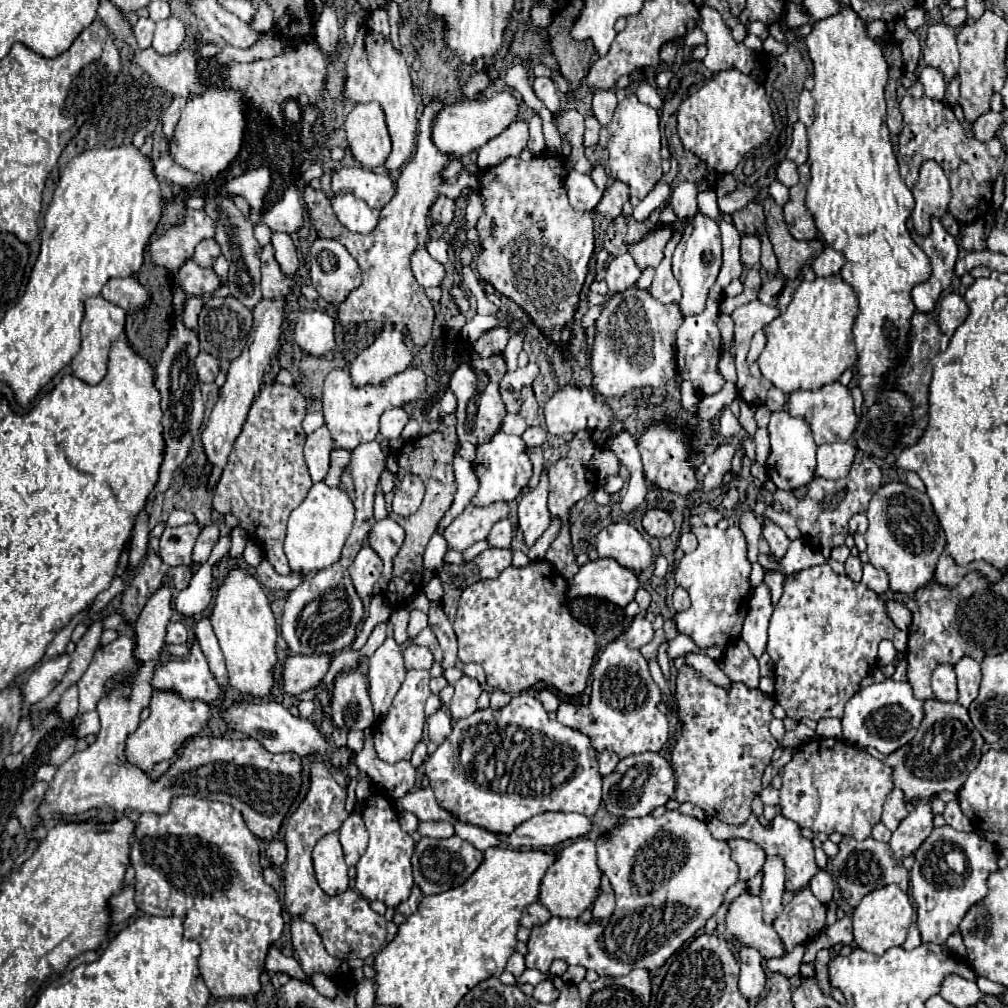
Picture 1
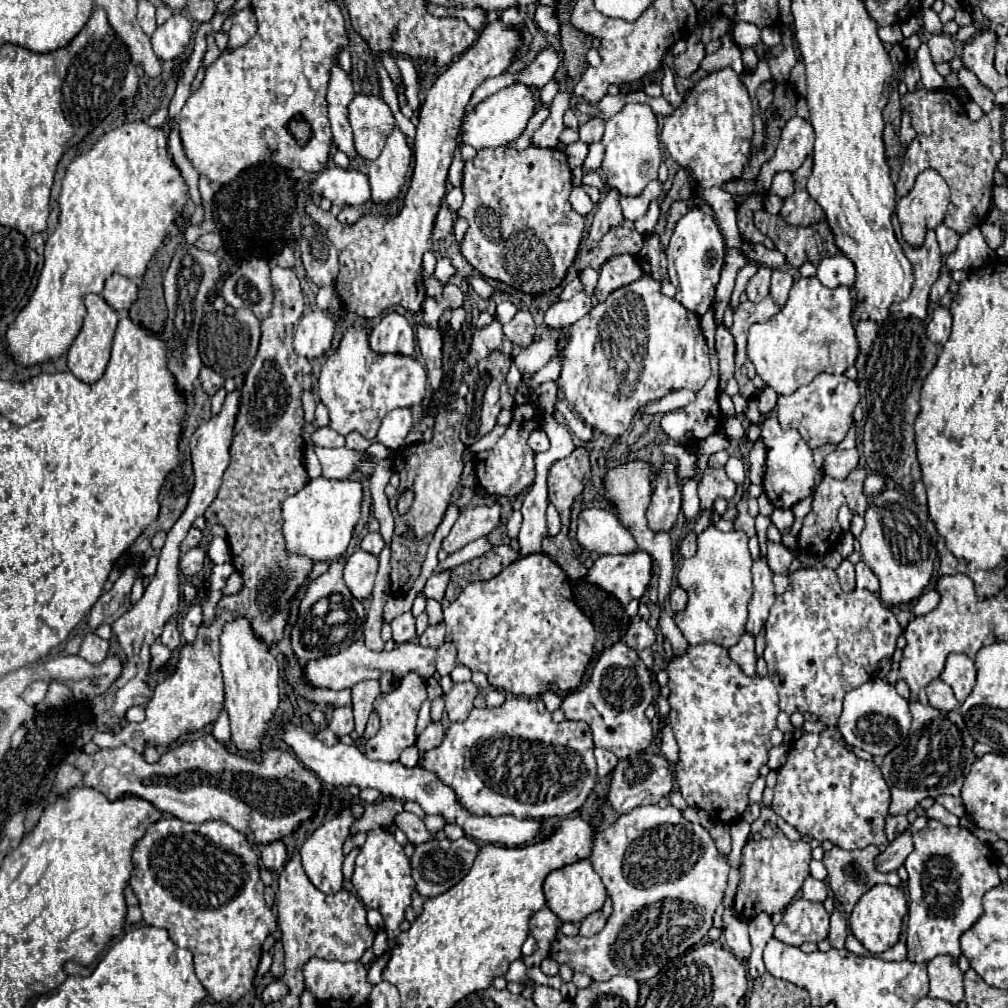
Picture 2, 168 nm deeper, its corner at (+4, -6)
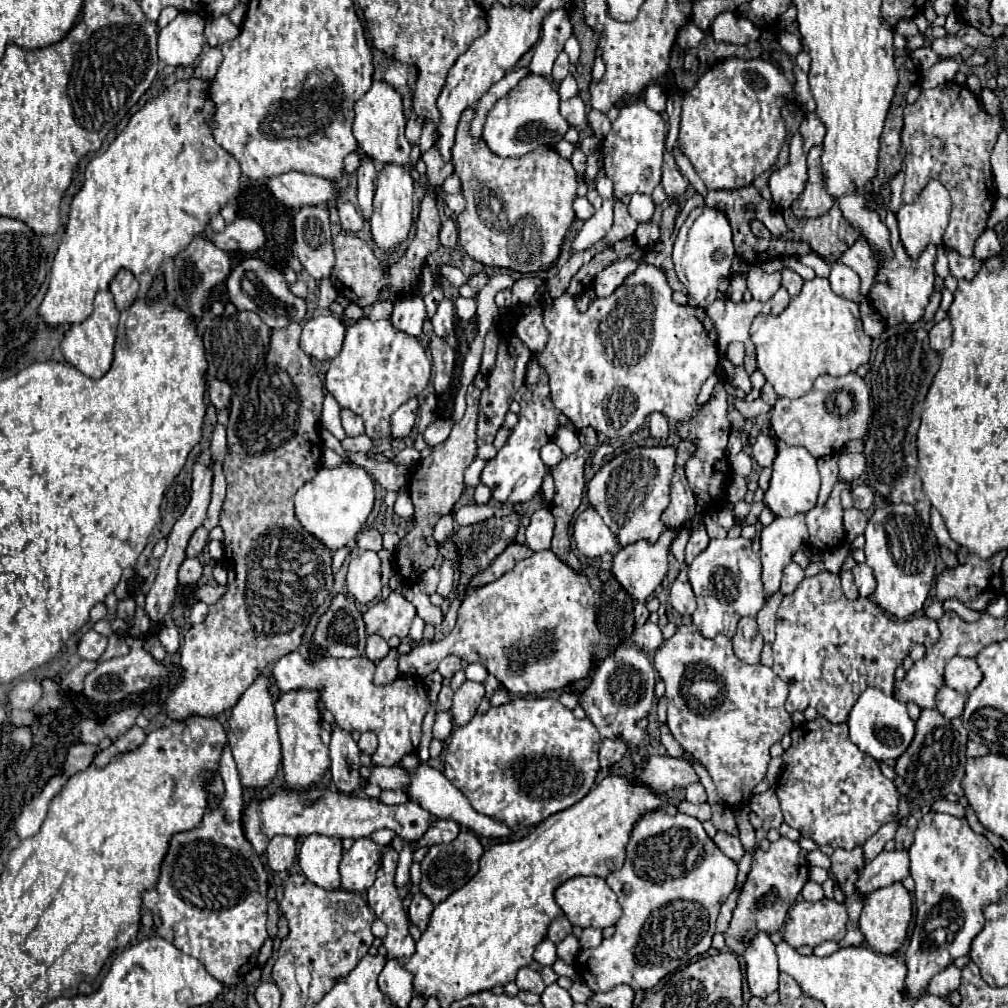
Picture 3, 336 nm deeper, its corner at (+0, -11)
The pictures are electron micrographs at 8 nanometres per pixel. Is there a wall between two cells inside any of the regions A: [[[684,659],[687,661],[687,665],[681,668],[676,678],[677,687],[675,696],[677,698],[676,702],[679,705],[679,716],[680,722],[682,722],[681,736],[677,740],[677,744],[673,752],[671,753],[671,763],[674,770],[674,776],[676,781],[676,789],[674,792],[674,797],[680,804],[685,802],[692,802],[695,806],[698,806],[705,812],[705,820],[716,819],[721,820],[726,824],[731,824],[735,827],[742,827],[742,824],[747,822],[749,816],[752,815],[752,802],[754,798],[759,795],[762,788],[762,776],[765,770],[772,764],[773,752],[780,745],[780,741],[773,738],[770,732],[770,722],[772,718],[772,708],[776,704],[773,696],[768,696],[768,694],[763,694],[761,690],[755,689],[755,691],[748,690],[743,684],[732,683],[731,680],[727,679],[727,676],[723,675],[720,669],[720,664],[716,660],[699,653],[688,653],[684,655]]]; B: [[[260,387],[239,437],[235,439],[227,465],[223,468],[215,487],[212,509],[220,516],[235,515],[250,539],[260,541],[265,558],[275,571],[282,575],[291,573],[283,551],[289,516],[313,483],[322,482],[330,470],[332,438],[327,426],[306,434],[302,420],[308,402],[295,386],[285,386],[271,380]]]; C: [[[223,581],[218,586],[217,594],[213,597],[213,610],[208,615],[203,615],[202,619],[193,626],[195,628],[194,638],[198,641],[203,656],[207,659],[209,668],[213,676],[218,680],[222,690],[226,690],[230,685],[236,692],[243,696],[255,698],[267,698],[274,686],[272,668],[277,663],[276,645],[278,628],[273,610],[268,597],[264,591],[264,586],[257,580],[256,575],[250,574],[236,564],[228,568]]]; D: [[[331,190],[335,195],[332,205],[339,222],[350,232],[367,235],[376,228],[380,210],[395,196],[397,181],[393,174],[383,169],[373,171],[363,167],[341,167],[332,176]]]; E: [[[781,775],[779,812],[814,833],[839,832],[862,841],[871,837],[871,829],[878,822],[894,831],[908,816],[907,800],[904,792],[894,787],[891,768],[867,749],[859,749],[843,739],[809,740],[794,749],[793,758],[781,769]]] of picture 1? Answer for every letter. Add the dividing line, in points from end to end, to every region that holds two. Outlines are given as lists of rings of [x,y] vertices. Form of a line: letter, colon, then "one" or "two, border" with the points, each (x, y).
A: two, border (687, 665), (690, 664), (720, 687), (728, 689), (732, 683)
B: two, border (308, 435), (303, 445), (303, 457), (309, 477), (314, 482)
C: two, border (208, 615), (214, 636), (224, 659), (228, 684)
D: two, border (335, 196), (344, 194), (356, 195), (378, 212)
E: two, border (894, 787), (885, 796), (881, 807), (880, 821)

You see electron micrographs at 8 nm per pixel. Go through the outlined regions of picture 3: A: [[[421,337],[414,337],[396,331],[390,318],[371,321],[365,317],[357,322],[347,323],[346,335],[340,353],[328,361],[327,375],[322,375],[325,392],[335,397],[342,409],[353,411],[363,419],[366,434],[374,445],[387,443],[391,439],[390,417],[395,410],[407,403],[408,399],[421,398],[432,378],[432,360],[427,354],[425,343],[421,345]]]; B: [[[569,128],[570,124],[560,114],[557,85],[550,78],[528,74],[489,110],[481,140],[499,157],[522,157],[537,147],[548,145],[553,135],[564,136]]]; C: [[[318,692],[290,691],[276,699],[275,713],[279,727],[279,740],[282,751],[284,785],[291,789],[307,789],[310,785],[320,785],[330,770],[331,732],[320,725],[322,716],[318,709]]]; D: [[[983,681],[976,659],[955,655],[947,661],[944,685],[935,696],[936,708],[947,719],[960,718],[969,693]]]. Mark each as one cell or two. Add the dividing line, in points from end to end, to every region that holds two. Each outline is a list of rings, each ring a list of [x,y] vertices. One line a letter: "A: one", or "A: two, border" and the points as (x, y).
A: one
B: one
C: one
D: two, border (944, 684), (955, 689), (966, 696)

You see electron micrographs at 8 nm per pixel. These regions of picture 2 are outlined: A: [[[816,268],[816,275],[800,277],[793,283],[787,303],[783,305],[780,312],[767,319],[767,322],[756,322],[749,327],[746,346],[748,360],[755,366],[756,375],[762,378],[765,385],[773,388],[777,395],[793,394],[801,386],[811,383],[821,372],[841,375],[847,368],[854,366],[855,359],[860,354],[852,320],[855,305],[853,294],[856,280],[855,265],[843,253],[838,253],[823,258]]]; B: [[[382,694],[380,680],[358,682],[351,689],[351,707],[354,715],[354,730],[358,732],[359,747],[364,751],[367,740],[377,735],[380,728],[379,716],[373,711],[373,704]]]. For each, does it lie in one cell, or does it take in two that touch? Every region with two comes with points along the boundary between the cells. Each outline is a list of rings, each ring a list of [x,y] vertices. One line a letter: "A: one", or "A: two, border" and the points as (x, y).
A: two, border (816, 274), (816, 277), (828, 287), (846, 285), (852, 291)
B: two, border (372, 710), (366, 720), (362, 735), (365, 741)

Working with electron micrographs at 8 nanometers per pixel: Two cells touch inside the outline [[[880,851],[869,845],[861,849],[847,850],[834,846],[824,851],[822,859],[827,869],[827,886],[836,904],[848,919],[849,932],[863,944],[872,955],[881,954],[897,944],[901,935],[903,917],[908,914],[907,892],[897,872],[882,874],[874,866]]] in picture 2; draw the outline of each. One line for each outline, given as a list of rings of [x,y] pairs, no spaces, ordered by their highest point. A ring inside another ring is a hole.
[[[869,845],[864,846],[861,849],[847,850],[834,846],[831,850],[824,851],[822,859],[825,869],[827,869],[827,886],[829,886],[829,892],[836,899],[836,904],[840,907],[840,910],[844,915],[851,915],[851,911],[855,904],[857,904],[859,898],[871,890],[873,886],[877,884],[890,884],[890,886],[902,886],[900,876],[897,872],[889,872],[888,874],[882,874],[878,872],[874,866],[875,857],[879,855],[880,851],[877,846]]]
[[[877,884],[859,898],[851,915],[847,916],[849,932],[854,934],[872,955],[881,954],[899,942],[902,932],[901,924],[906,914],[908,914],[908,899],[905,888]]]

